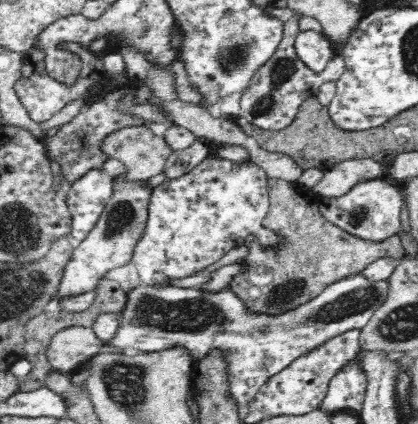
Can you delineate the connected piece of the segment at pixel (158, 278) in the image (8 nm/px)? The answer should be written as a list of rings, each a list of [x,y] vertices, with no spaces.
[[[209,156],[187,174],[153,186],[144,231],[130,260],[137,267],[142,282],[169,285],[171,280],[201,272],[232,248],[243,245],[246,237],[254,235],[262,227],[262,220],[269,212],[268,179],[266,172],[255,162],[234,163],[229,159]]]

